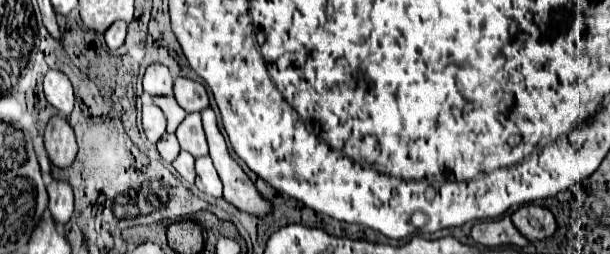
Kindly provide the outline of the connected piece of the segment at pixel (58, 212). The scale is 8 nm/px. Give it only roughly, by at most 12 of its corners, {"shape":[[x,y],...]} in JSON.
{"shape":[[66,181],[48,185],[48,213],[64,227],[74,217],[74,193]]}

